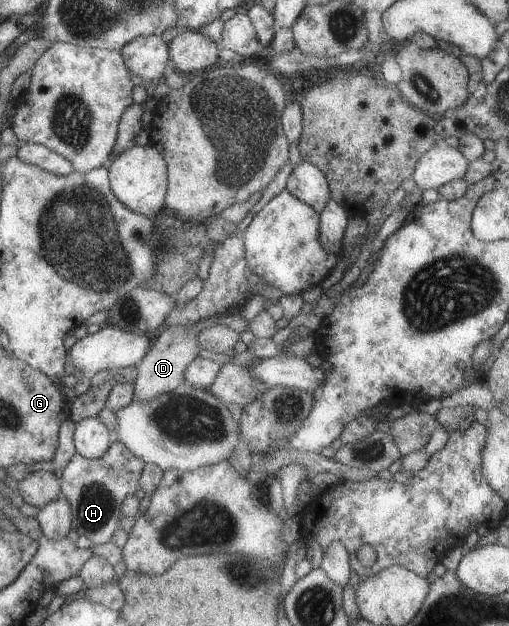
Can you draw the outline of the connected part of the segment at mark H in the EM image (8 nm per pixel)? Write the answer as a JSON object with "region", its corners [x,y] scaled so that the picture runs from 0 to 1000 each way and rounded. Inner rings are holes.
{"region":[[[218,703],[212,719],[191,733],[177,735],[147,722],[126,743],[124,752],[120,752],[120,764],[116,765],[118,788],[138,807],[141,845],[145,845],[153,855],[171,858],[183,871],[214,866],[222,848],[234,842],[232,834],[238,826],[236,810],[240,800],[250,792],[257,792],[271,780],[271,768],[283,741],[283,736],[265,730],[265,727],[246,714],[244,708],[224,703]]]}

